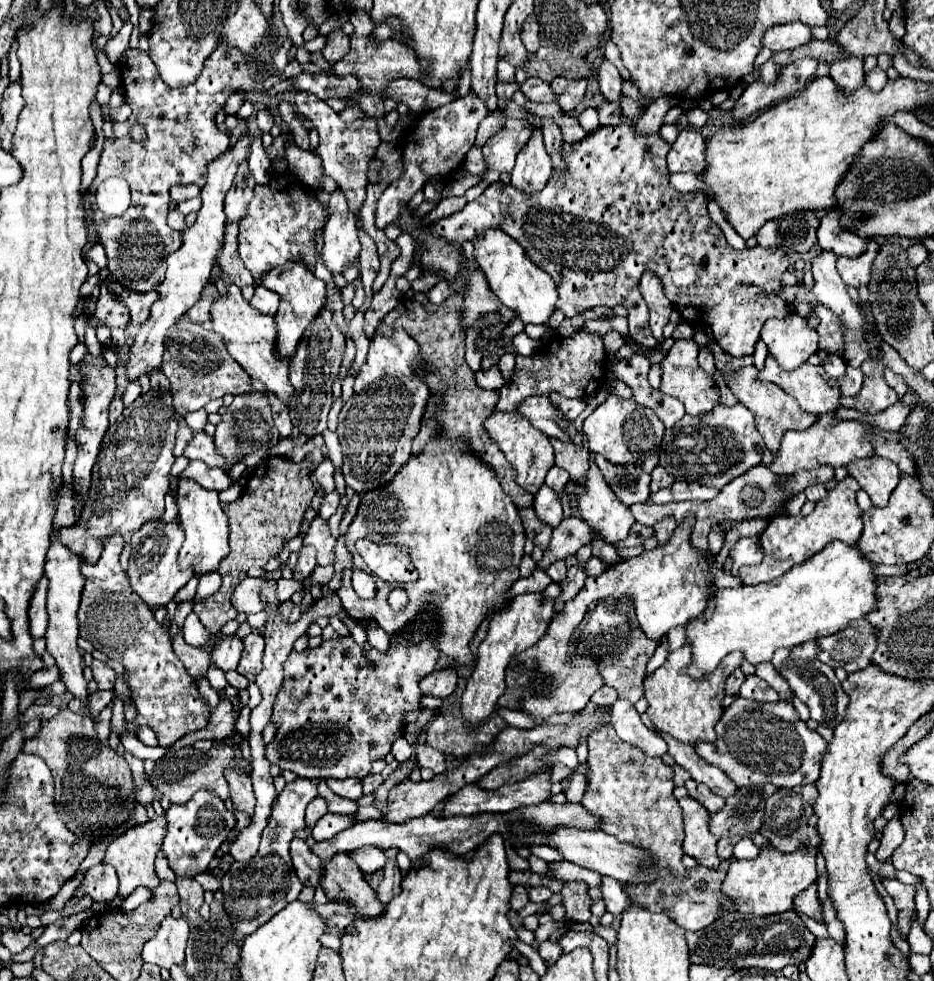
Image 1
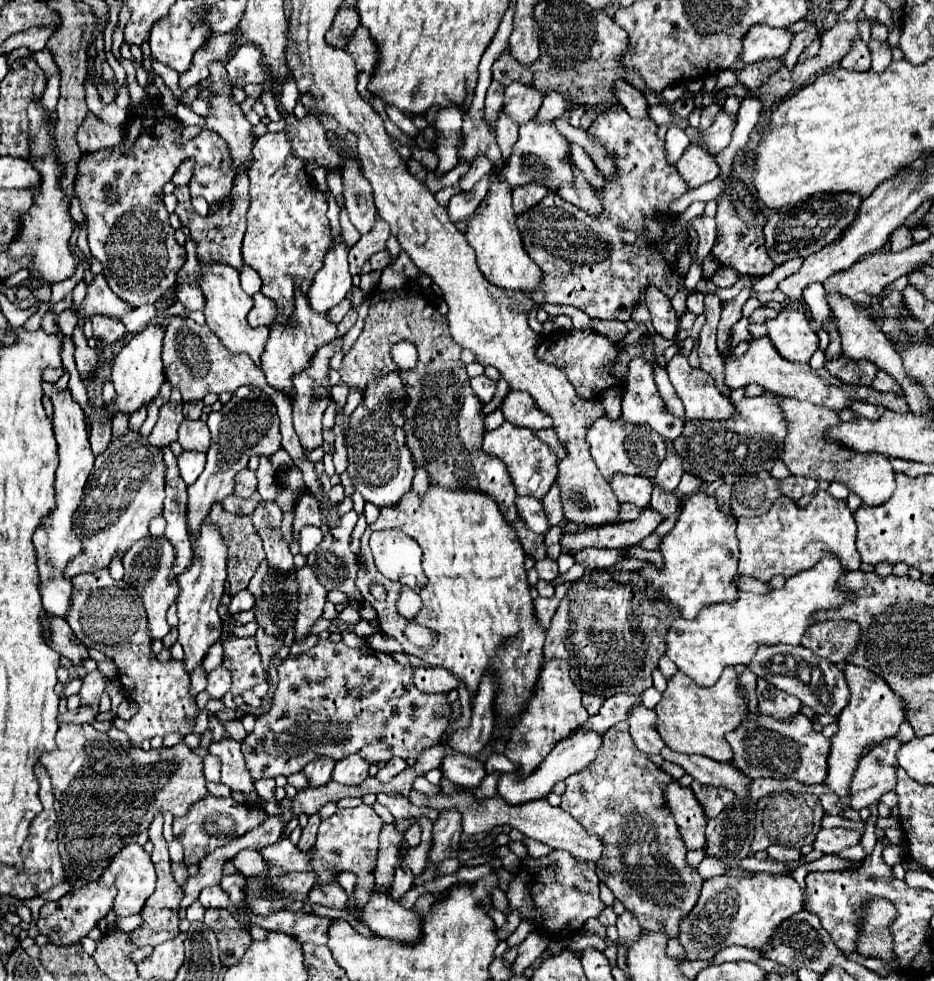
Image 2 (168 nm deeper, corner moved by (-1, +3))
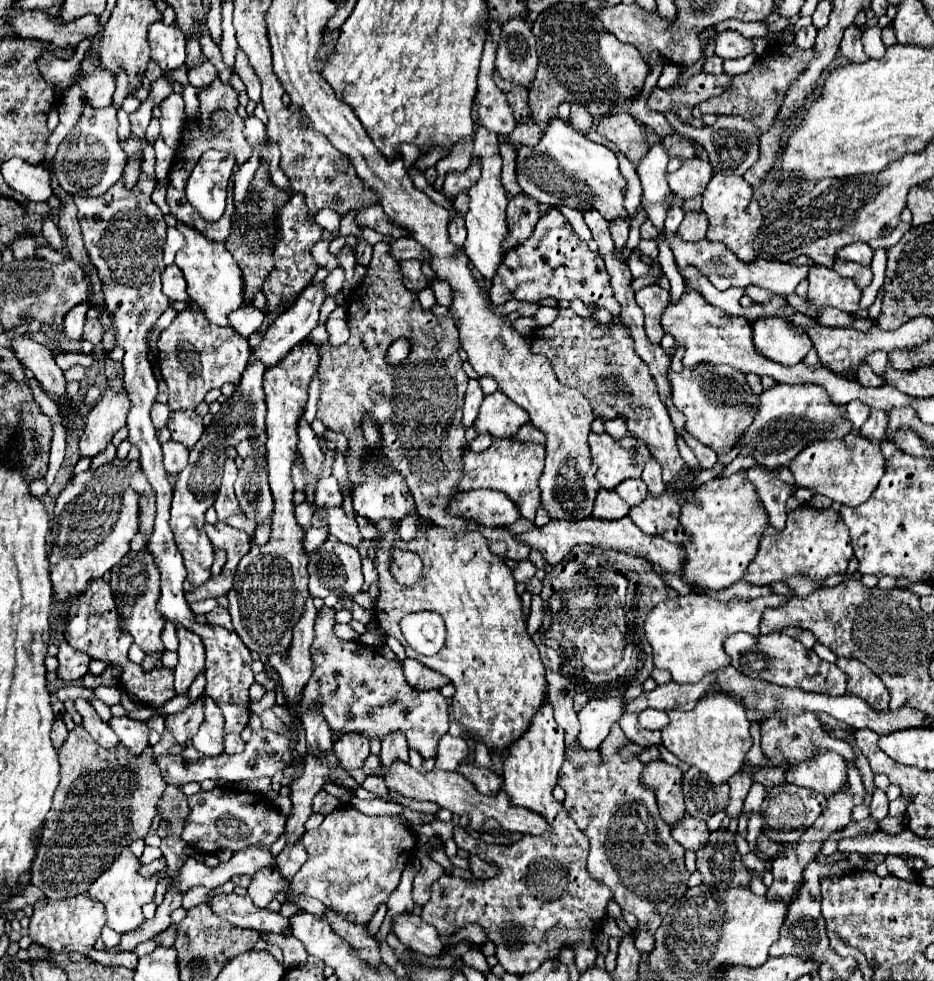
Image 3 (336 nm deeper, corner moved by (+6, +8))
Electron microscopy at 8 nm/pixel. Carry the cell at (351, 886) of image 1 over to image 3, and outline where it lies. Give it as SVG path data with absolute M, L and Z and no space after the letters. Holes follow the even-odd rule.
M401 913L391 919L391 931L403 945L407 945L411 951L421 955L439 955L443 951L443 943L437 935L437 929L429 923L425 923L415 913Z

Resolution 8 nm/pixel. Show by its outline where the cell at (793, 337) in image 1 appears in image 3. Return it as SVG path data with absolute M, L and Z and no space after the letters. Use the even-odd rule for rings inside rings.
M761 317L753 321L751 327L759 353L781 365L797 365L813 347L805 329L785 317Z

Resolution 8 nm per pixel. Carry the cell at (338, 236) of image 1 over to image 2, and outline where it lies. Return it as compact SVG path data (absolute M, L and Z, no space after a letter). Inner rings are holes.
M334 244L334 248L326 254L322 270L316 272L308 290L308 302L314 312L326 314L336 304L340 304L346 292L352 288L352 276L348 272L348 250L350 246Z

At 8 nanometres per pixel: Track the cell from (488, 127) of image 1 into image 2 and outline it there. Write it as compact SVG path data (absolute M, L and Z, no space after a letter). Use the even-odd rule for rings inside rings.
M478 154L470 166L470 170L466 172L464 178L460 178L460 190L462 192L470 192L472 186L486 174L490 174L494 170L494 166L490 164L490 160L484 154Z

